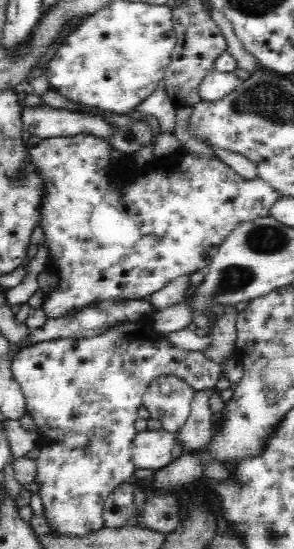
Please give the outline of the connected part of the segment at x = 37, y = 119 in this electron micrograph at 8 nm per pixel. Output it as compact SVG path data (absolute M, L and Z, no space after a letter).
M46 104L23 106L21 121L28 133L41 139L74 137L82 133L106 140L111 136L110 123L102 117L52 108Z

